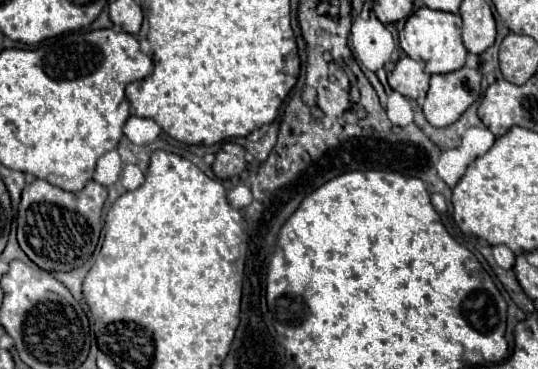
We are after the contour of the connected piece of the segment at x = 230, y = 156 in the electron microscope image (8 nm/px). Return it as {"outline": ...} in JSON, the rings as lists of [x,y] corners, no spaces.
{"outline":[[[224,143],[212,163],[214,175],[218,179],[228,179],[232,175],[240,175],[244,169],[246,169],[244,149],[238,143]]]}

